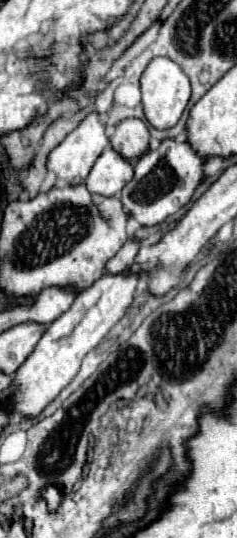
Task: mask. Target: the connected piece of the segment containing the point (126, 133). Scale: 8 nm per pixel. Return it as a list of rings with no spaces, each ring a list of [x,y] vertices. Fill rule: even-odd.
[[[125,119],[111,135],[111,147],[127,159],[141,157],[149,149],[149,129],[141,119]]]

